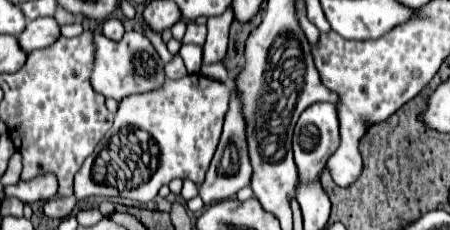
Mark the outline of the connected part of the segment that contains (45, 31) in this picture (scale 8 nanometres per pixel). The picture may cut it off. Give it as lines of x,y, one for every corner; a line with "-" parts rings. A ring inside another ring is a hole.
36,18
26,24
24,32
18,36
18,46
26,54
38,48
46,48
60,36
60,26
54,18

